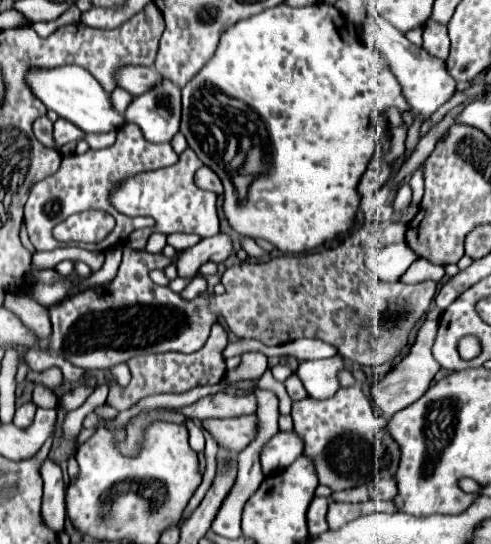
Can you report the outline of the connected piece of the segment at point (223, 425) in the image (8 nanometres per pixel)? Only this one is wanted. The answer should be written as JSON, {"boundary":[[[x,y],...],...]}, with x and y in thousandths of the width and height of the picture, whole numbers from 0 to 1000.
{"boundary":[[[519,761],[483,768],[430,768],[413,772],[413,783],[438,801],[438,809],[454,827],[487,835],[523,801],[527,772]]]}

